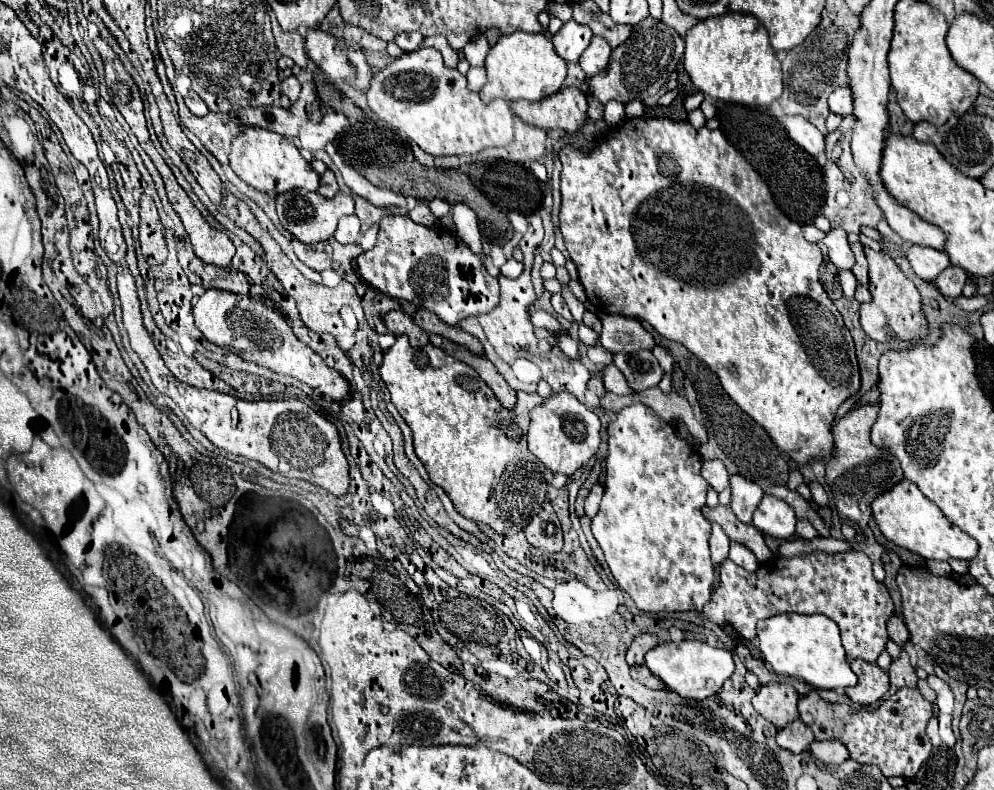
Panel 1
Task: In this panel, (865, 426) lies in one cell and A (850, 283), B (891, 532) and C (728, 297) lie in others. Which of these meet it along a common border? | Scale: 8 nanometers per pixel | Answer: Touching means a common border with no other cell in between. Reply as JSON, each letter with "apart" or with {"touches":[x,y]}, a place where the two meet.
{"A":"apart","B":{"touches":[881,494]},"C":{"touches":[832,440]}}

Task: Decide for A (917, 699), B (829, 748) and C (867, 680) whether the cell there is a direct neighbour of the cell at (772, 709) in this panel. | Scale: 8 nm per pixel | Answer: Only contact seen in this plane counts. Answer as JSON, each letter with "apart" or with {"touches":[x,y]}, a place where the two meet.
{"A":{"touches":[797,708]},"B":"apart","C":"apart"}

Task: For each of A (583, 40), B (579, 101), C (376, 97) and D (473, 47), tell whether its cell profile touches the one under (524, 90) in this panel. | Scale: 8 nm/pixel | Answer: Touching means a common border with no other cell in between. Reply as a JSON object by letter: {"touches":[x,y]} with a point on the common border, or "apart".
{"A":{"touches":[556,51]},"B":{"touches":[536,99]},"C":{"touches":[491,100]},"D":{"touches":[485,56]}}

